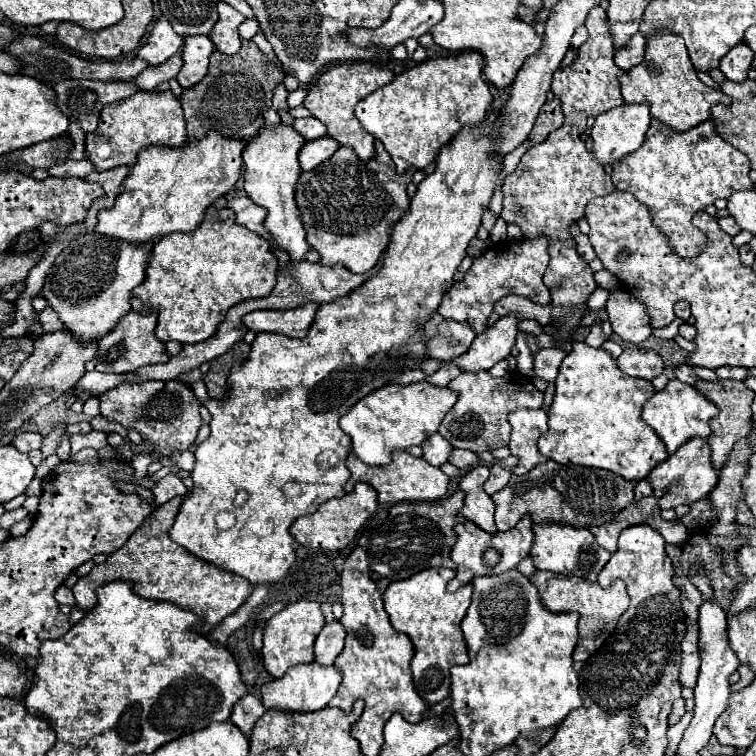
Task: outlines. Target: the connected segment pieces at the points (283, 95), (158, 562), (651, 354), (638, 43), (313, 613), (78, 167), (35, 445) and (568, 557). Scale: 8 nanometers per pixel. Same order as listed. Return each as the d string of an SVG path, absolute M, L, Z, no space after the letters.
M283 83L277 87L274 91L274 96L273 96L273 109L275 111L281 111L281 109L289 109L289 105L287 105L287 97L288 97L288 92L285 91L285 87L283 87Z
M173 497L165 505L159 505L143 521L143 525L127 539L125 547L109 555L105 563L95 565L89 575L77 581L77 585L73 587L77 607L81 607L83 611L93 609L97 605L97 587L117 579L133 581L135 593L145 599L169 601L179 605L181 609L189 609L197 613L199 617L205 619L203 621L205 625L201 625L203 635L209 635L213 627L217 627L227 615L235 613L241 607L241 603L251 595L253 589L253 585L247 579L231 571L223 571L221 567L215 567L211 563L205 563L203 559L197 559L193 553L185 551L181 545L169 539L167 531L171 529L183 499L185 497Z
M627 347L617 357L617 365L625 375L641 377L641 379L655 379L663 373L663 361L655 351L645 351L637 347Z
M635 33L633 39L625 47L617 49L615 63L617 63L619 69L627 71L633 65L639 65L643 61L643 55L645 55L645 39L643 39L641 33Z
M317 601L291 603L285 609L281 609L275 617L271 617L263 629L263 649L261 649L263 665L267 673L273 677L283 677L287 669L301 665L301 663L311 663L313 661L313 641L323 629L323 625L325 625L325 617Z
M81 159L81 161L65 161L65 165L51 167L49 175L53 175L53 177L81 177L81 179L85 179L91 171L95 171L91 161L89 159Z
M19 433L19 435L15 435L11 445L21 453L29 453L33 449L41 449L41 441L43 441L43 437L39 433Z
M547 523L547 525L533 525L535 545L531 549L533 565L539 571L553 571L561 575L579 575L587 581L597 581L599 571L609 561L611 553L597 545L595 537L589 529L575 529L563 523Z

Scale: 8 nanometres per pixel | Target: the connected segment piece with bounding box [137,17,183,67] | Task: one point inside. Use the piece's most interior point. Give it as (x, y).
(163, 42)

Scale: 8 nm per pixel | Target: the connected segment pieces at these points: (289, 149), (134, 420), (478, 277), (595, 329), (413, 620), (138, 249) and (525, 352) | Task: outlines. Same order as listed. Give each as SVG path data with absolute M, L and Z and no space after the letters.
M287 125L281 127L263 127L257 137L253 137L245 151L243 151L243 163L245 163L245 193L261 207L267 209L265 217L265 229L269 231L273 239L273 247L289 253L291 263L299 263L305 259L305 253L311 249L305 239L305 227L301 223L301 213L295 201L295 187L297 179L301 175L301 167L297 161L297 155L301 147L305 145L305 139Z
M145 381L145 383L121 383L111 391L99 395L101 415L107 421L123 425L127 431L137 431L145 443L163 457L187 451L195 443L201 417L199 401L193 395L193 387L183 381Z
M535 237L535 239L521 239L521 241L503 241L503 243L493 243L485 249L481 257L477 257L471 265L471 269L465 273L463 281L453 283L453 287L445 293L441 305L439 305L439 315L445 319L453 321L463 321L469 323L475 331L483 331L487 327L489 315L493 311L493 305L509 295L523 295L529 297L535 303L547 305L551 301L551 291L543 283L543 273L549 263L549 253L547 253L547 237Z
M599 322L591 325L591 331L589 335L587 335L585 343L587 343L587 345L591 345L591 347L601 347L601 345L603 345L603 341L605 341L605 337L603 337L603 333L601 333Z
M425 569L409 579L393 581L385 595L385 611L395 631L411 637L415 655L411 659L413 683L419 697L431 707L449 695L449 669L453 665L467 665L467 647L461 633L461 621L471 605L473 587L461 587L455 593L447 593L445 585L455 577L453 569Z
M95 231L79 235L71 245L57 255L51 265L41 295L59 313L63 325L79 339L91 341L107 335L117 321L131 311L131 289L135 289L149 265L153 243L125 243Z
M519 333L517 335L517 349L519 349L519 355L517 355L517 369L519 373L531 377L533 375L533 357L531 357L531 351L527 347L527 341L525 341L525 333Z

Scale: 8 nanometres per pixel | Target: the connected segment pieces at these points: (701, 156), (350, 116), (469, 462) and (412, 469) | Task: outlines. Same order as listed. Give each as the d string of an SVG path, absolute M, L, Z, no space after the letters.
M653 121L643 145L613 165L611 179L617 189L633 193L651 209L655 225L669 237L677 255L695 257L705 247L705 235L693 229L691 217L707 205L713 205L715 199L729 199L735 191L753 189L749 171L749 159L725 141L711 121L683 133Z
M343 63L343 65L333 65L321 77L317 77L317 81L309 89L309 95L307 95L303 105L311 111L311 115L315 119L319 119L327 127L327 135L329 137L337 139L345 147L351 147L359 155L359 159L369 161L369 159L375 157L373 137L361 127L361 123L357 121L353 109L355 109L355 103L365 99L377 87L387 85L391 79L393 79L393 71L389 67L383 69L381 65L375 65L375 63Z
M455 449L455 451L451 453L449 463L453 463L453 465L455 465L455 467L459 467L459 469L471 469L471 467L475 467L475 465L481 465L483 461L479 459L479 455L477 455L477 453Z
M393 451L393 461L383 467L365 465L353 453L349 453L347 469L351 471L351 477L345 483L345 493L353 491L355 483L363 481L363 483L373 485L375 491L379 493L379 503L387 503L387 505L395 505L395 503L403 503L403 501L407 501L407 503L441 501L447 495L447 487L449 487L449 477L439 467L429 465L423 457L413 457L407 451Z

